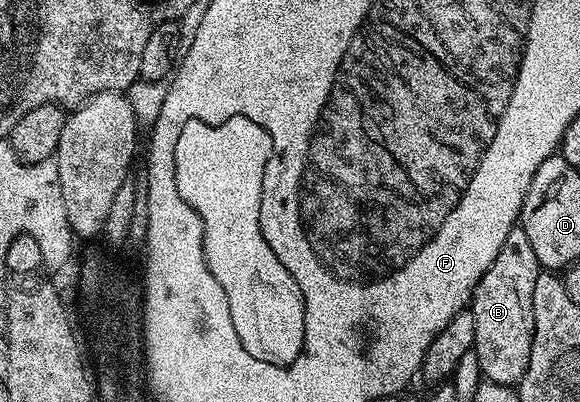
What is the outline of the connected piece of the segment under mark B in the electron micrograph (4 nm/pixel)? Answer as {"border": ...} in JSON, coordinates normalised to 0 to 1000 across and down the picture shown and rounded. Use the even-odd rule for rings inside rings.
{"border":[[[898,562],[876,582],[855,652],[841,662],[834,692],[817,714],[807,771],[821,791],[821,841],[814,873],[828,900],[833,938],[857,955],[891,958],[910,920],[921,838],[921,774],[917,711],[924,701],[931,659],[917,624],[917,602]]]}

